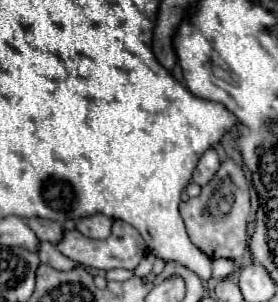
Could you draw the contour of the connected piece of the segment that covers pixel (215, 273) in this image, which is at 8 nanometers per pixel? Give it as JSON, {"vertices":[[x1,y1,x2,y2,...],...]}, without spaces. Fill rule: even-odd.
{"vertices":[[214,259,212,262,212,277,224,279,236,268,234,261,228,259]]}

